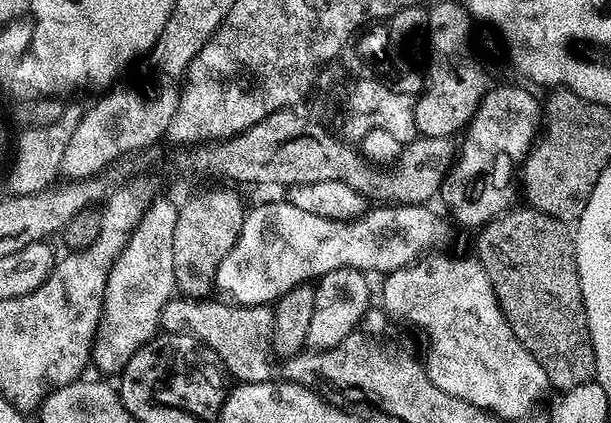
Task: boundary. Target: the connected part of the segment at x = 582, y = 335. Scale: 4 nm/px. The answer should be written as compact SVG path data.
M523 206L509 209L479 228L474 255L480 260L482 269L486 269L486 277L490 277L494 297L514 337L522 341L534 361L538 361L549 384L561 392L568 391L589 382L594 375L592 343L588 339L588 322L584 319L584 302L576 268L576 245L565 224L546 213L532 210L531 206Z

